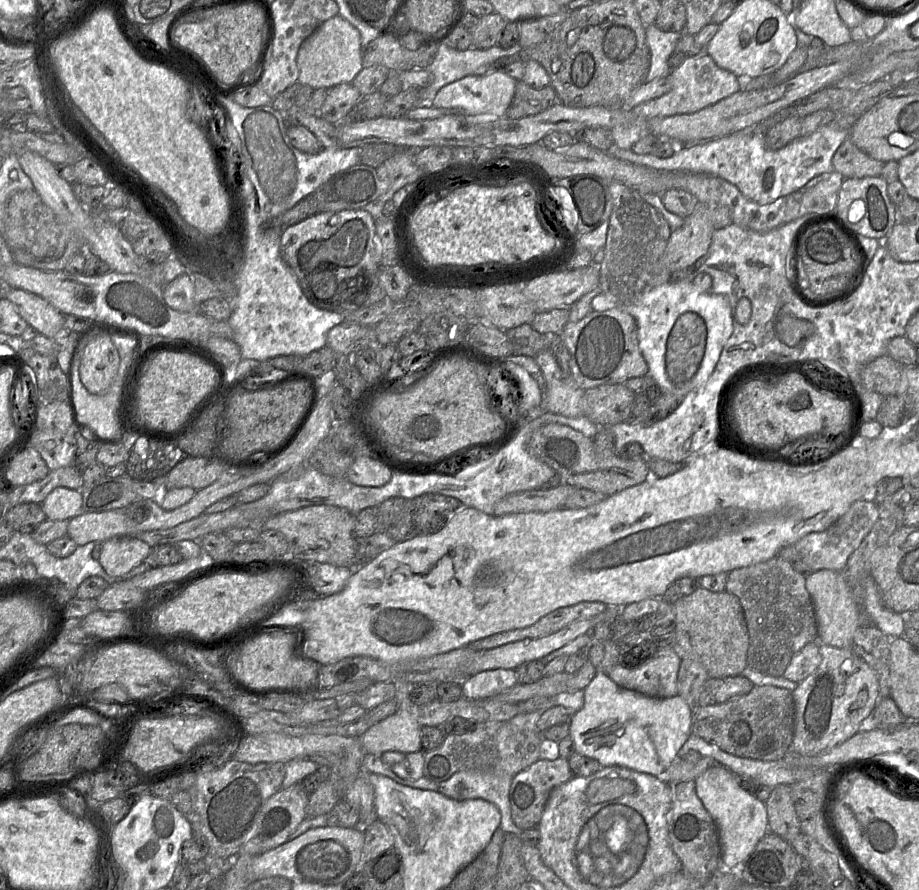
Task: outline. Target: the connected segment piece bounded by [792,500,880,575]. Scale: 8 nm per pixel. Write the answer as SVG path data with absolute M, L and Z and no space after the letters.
M858 500L828 529L808 534L794 543L792 546L807 568L807 573L805 575L822 569L838 572L843 571L849 557L859 547L879 517L880 510L875 501Z

